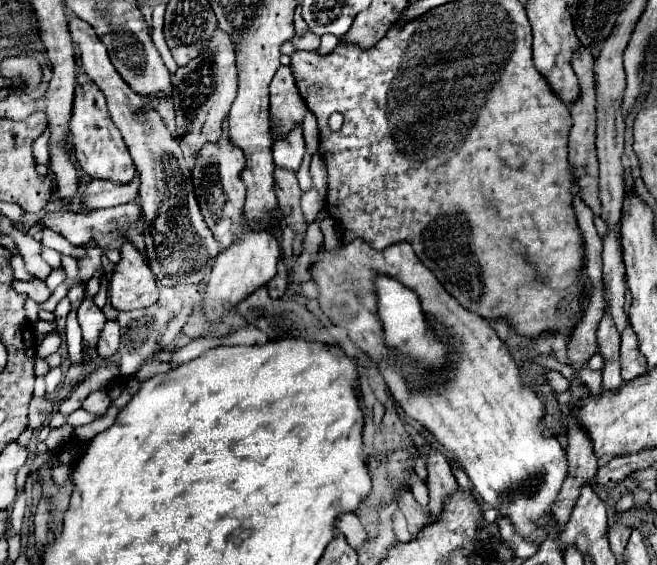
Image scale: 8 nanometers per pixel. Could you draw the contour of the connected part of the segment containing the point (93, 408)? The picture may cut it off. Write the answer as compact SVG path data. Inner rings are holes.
M93 391L85 401L83 401L83 409L89 411L89 413L97 413L97 415L103 415L105 409L107 409L107 403L111 403L109 395L105 391Z

